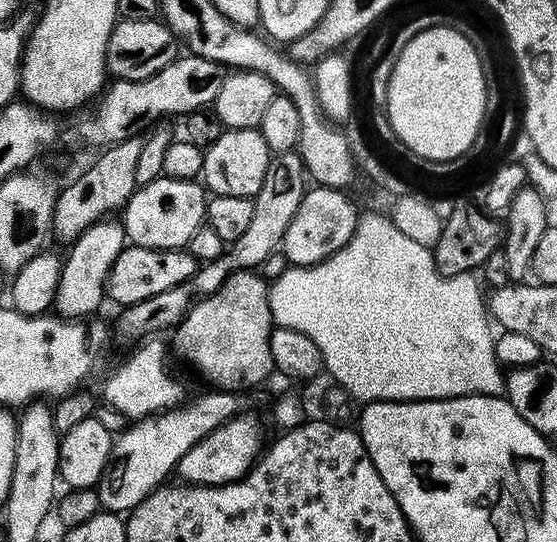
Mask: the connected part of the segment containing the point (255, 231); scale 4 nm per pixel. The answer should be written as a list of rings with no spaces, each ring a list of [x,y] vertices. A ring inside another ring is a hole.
[[[293,150],[273,155],[268,162],[266,178],[262,178],[262,190],[258,190],[254,198],[254,219],[242,233],[242,238],[233,242],[224,255],[216,260],[201,263],[190,283],[180,285],[178,296],[191,301],[192,288],[196,294],[208,296],[214,290],[218,290],[218,286],[222,286],[222,282],[226,282],[230,274],[259,269],[261,264],[266,262],[266,258],[276,254],[284,243],[286,226],[290,226],[290,218],[294,218],[298,210],[298,202],[302,202],[304,197],[306,191],[304,180],[306,181],[304,161],[301,160],[299,151]]]

